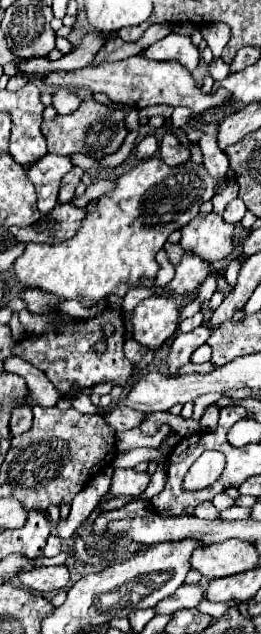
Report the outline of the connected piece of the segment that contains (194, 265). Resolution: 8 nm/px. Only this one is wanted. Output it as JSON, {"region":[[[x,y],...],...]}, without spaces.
{"region":[[[185,251],[181,261],[175,265],[175,277],[165,285],[165,293],[167,295],[173,295],[177,299],[183,299],[183,297],[191,297],[195,295],[195,291],[199,289],[199,285],[207,279],[215,275],[217,277],[217,289],[227,295],[233,291],[233,287],[225,281],[225,277],[215,271],[211,267],[209,261],[201,261],[201,257],[197,257],[195,253],[189,253]]]}

